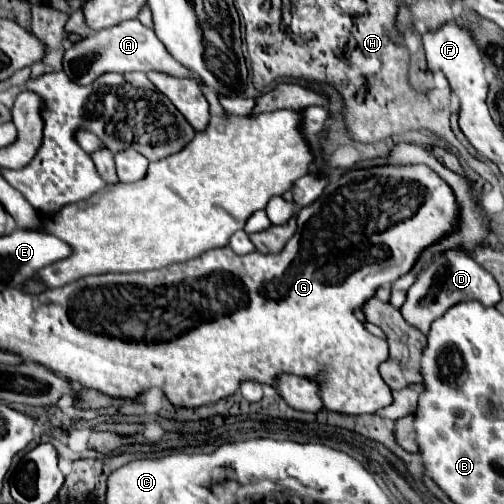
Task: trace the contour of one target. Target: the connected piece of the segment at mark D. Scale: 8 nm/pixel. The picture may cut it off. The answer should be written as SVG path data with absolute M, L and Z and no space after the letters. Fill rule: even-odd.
M453 248L433 258L433 262L419 272L415 284L407 292L405 304L401 306L401 314L407 320L407 324L427 334L435 318L443 316L451 306L465 300L477 300L483 306L495 306L501 300L499 286L497 286L497 280L471 258L469 252L463 252L463 248ZM437 286L439 286L439 292L437 292Z

